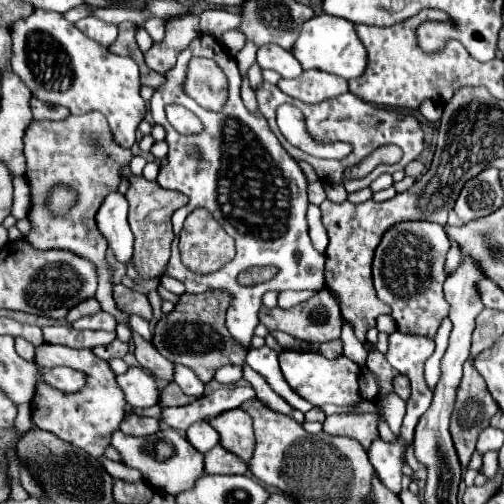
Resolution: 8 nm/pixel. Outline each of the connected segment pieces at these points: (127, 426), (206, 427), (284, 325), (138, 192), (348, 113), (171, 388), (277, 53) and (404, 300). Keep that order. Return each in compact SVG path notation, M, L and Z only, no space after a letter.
M129 411L125 421L121 423L121 431L125 435L135 435L135 437L153 435L153 433L159 431L159 421L153 419L153 417L141 417L141 415Z
M197 421L195 425L191 425L187 429L187 441L201 453L205 453L207 449L215 447L219 443L219 435L217 431L207 423L207 421Z
M327 289L317 291L315 297L311 297L309 301L303 301L291 309L281 309L281 307L261 307L259 311L259 321L269 329L269 331L283 331L295 339L307 341L307 343L325 343L325 341L333 341L339 339L341 335L341 313L337 303L333 301L333 297L329 295Z
M129 177L131 187L125 193L129 201L129 225L135 235L135 267L141 277L161 277L163 269L169 261L169 247L173 241L173 227L171 227L171 215L175 209L187 205L187 197L177 191L167 191L159 187L157 183L149 183L143 177Z
M263 83L259 89L257 89L257 101L259 101L259 111L263 113L263 117L267 119L271 131L279 139L281 145L284 147L284 141L287 141L283 137L279 130L277 123L275 123L275 111L279 105L283 103L291 103L291 105L297 105L305 119L307 119L307 127L309 127L309 133L315 137L315 139L331 139L331 141L345 141L353 147L353 153L347 155L345 159L341 161L327 161L327 159L315 159L295 147L287 146L285 149L287 153L293 157L293 159L303 159L307 161L309 165L313 165L315 173L319 175L319 179L323 183L341 183L341 175L343 175L343 169L349 167L349 165L355 165L359 163L363 157L367 157L373 149L377 149L379 145L387 145L387 143L395 143L403 149L403 159L397 163L397 165L379 165L375 167L367 177L363 179L353 179L353 181L345 181L345 189L351 193L351 191L359 191L363 187L369 187L369 183L379 177L381 173L393 173L393 171L399 171L403 169L409 161L417 159L423 151L423 129L417 121L415 115L407 115L407 113L401 113L397 109L391 109L391 107L381 107L381 105L371 105L371 103L365 103L361 101L359 97L355 97L353 93L343 93L341 97L333 97L329 101L321 101L321 103L315 103L315 105L305 105L301 101L295 101L291 99L289 95L285 95L277 85L271 85L271 83Z
M169 383L163 391L161 391L161 399L159 399L159 405L161 407L169 407L169 405L187 405L191 403L193 399L187 397L185 393L181 393L181 389L175 385L175 383Z
M263 45L257 49L257 65L261 69L273 69L285 79L295 79L303 73L299 61L291 51L281 49L279 45Z
M401 221L399 225L393 225L387 229L383 235L381 243L375 249L373 257L373 283L377 297L385 301L393 309L393 319L397 323L397 329L407 335L425 335L425 337L435 337L441 321L449 313L449 305L443 299L443 281L445 281L445 255L449 251L451 243L447 239L447 233L439 223L429 223L429 221Z

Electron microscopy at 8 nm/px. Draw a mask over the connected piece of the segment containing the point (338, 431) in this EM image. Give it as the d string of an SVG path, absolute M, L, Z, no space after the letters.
M377 413L365 415L331 415L325 419L323 429L331 435L343 435L357 439L365 449L377 437Z

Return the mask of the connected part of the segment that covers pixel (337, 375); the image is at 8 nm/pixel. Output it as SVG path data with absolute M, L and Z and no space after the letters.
M289 349L289 351L279 353L279 365L281 365L283 377L291 385L291 389L315 407L321 407L321 403L355 407L361 401L359 385L357 385L359 367L357 367L357 363L347 359L345 355L341 355L337 359L325 359L323 355L313 353L313 351Z

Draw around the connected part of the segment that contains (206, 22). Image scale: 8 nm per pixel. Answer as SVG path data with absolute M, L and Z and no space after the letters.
M207 9L199 17L199 25L201 25L201 33L207 33L219 39L225 31L239 27L239 15L229 13L225 9Z

